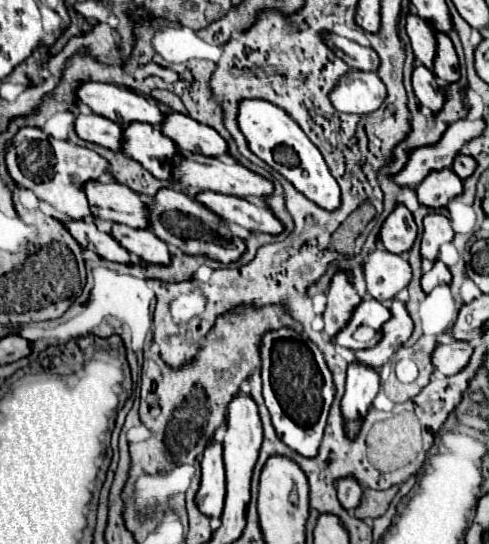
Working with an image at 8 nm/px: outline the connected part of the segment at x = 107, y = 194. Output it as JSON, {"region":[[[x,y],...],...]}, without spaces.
{"region":[[[91,182],[87,186],[87,198],[95,206],[99,220],[113,220],[131,228],[149,228],[149,206],[137,192],[123,184]]]}

